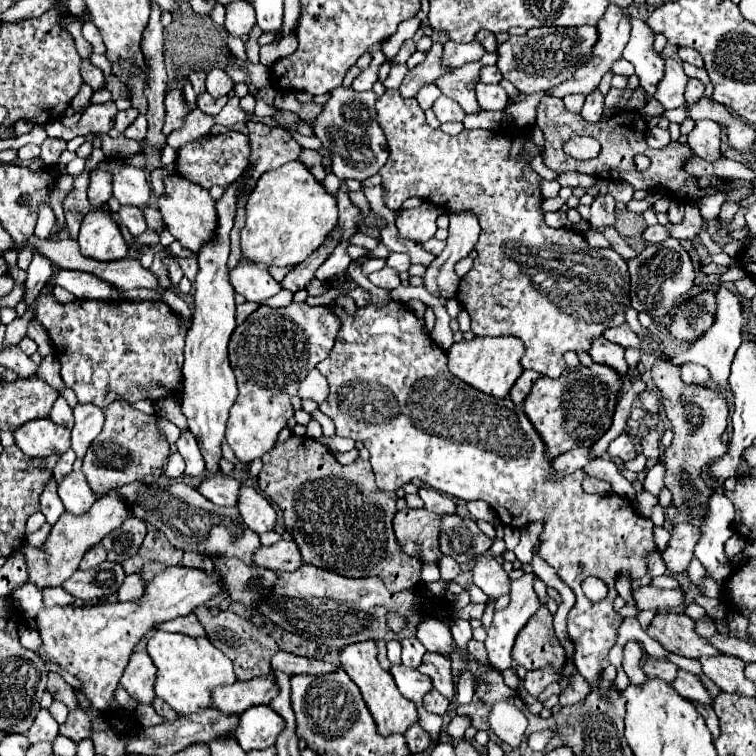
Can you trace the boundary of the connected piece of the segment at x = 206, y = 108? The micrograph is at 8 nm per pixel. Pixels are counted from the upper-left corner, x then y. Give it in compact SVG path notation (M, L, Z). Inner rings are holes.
M204 93L204 95L198 97L198 107L200 107L204 113L208 113L208 115L218 115L226 103L228 103L228 97L218 97L218 99L214 99L214 97L210 97L208 93Z

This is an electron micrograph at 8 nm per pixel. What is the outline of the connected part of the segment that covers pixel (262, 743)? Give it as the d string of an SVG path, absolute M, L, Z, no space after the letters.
M270 705L250 707L250 711L240 715L238 743L246 753L252 749L266 749L276 743L284 727L284 719Z

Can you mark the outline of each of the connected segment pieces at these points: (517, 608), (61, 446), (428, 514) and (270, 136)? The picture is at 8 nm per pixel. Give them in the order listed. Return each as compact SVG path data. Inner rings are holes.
M522 575L520 583L512 583L510 605L494 613L494 623L488 629L488 639L484 641L490 663L498 671L512 667L512 649L518 633L538 611L540 599L534 591L536 575Z
M48 417L24 423L14 433L16 445L28 457L46 457L70 449L70 429L52 423Z
M404 509L394 517L394 531L398 543L408 555L420 557L424 563L436 563L442 557L440 551L440 523L444 515L436 515L428 509Z
M246 123L248 135L250 135L250 171L252 171L252 185L256 179L276 169L288 161L298 159L302 147L288 135L282 127L268 127L264 123Z

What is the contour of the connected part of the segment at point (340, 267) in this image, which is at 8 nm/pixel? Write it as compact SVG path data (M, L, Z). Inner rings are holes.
M350 239L346 241L346 243L342 243L342 245L338 245L334 251L332 251L332 255L318 267L318 271L316 271L316 279L320 279L320 281L326 281L326 279L330 279L330 277L336 277L336 275L340 275L340 273L344 273L346 269L348 269L348 265L350 265L350 257L348 257L348 253L346 253L346 247L350 245Z

